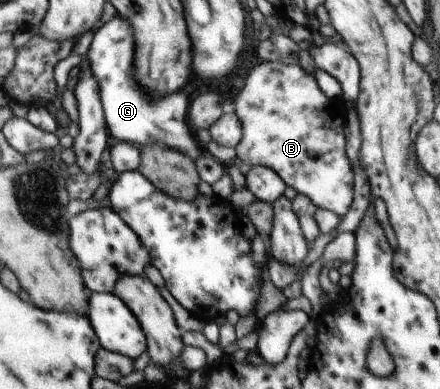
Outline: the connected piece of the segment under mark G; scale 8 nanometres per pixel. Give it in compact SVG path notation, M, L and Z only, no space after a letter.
M118 18L112 20L95 30L95 34L86 58L90 68L96 76L99 87L100 103L107 133L112 141L129 143L137 148L151 143L158 143L164 147L179 151L188 159L196 161L205 151L196 141L193 130L186 126L186 110L188 100L180 92L170 94L158 102L152 102L146 94L142 94L132 82L132 36L130 26Z

